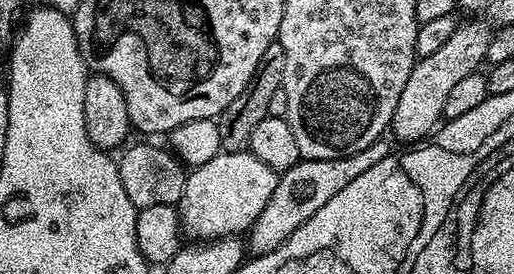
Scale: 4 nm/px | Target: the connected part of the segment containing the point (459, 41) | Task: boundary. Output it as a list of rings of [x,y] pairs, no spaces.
[[[487,20],[460,23],[442,46],[416,63],[409,74],[409,82],[405,82],[405,90],[401,90],[401,98],[397,98],[397,110],[393,110],[389,132],[396,141],[419,142],[436,131],[443,117],[445,98],[449,98],[453,86],[457,86],[461,78],[473,74],[480,67],[479,63],[482,65],[486,61],[492,35],[493,27]]]

